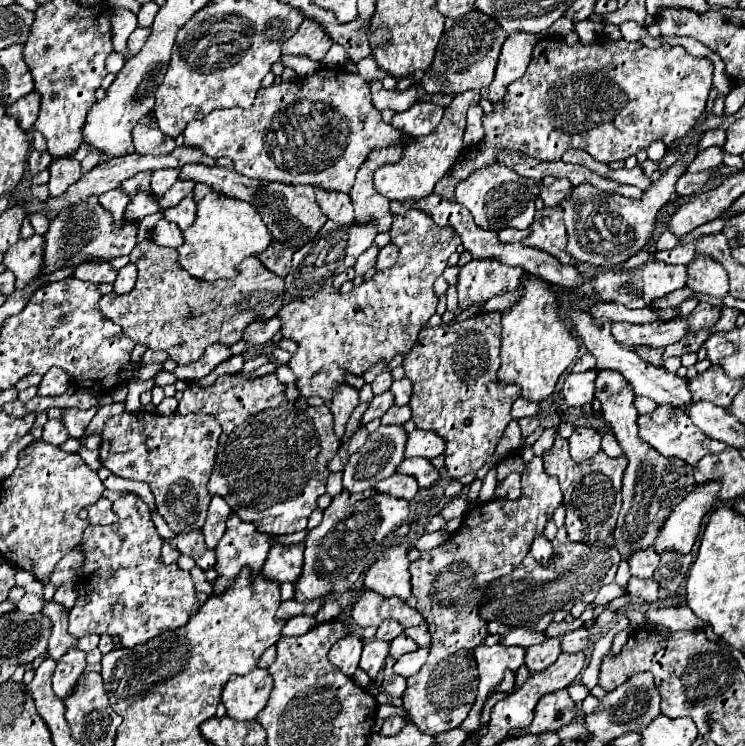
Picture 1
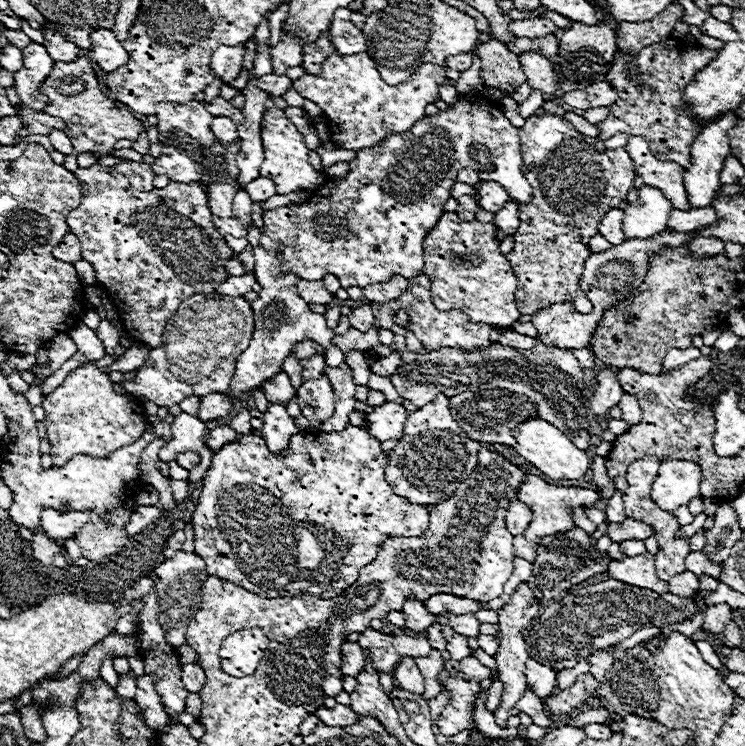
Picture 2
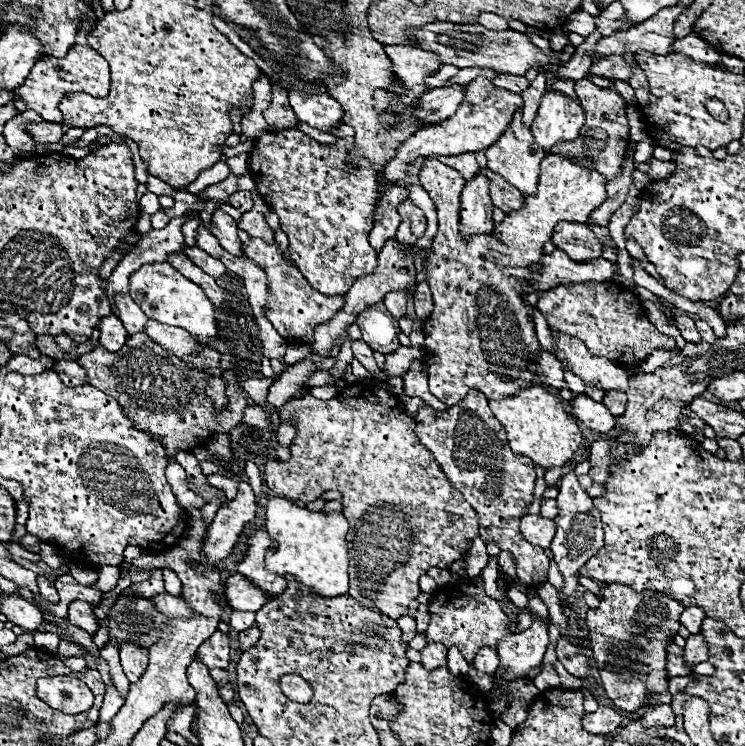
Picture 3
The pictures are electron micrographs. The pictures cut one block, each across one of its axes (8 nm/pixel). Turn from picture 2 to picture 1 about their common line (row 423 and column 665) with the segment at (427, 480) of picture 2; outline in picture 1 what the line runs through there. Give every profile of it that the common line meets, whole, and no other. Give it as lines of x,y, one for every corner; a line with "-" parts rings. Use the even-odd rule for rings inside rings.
658,406
652,414
640,416
638,418
638,426
640,426
640,436
644,442
648,442
650,446
654,446
654,450
658,450
662,456
670,458
680,458
686,464
696,466
698,460
702,460
702,456
706,454
718,454
726,448
726,444
708,438
706,434
700,432
698,426
694,426
690,422
690,418
686,418
684,412
678,412
676,408
666,408
666,406

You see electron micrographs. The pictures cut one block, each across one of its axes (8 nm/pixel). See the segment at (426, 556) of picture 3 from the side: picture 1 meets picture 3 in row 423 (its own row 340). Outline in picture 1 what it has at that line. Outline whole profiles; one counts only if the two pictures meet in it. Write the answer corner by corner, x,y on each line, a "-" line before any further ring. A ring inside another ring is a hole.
410,208
404,216
394,216
390,236
390,244
394,244
400,252
394,266
374,274
370,280
362,282
346,296
340,296
338,290
330,286
312,298
294,300
280,308
278,316
282,318
282,338
298,342
298,350
290,360
290,368
296,374
296,386
304,398
322,396
324,400
330,400
332,386
344,382
346,370
360,376
380,360
390,362
396,354
410,352
422,324
436,312
438,296
434,294
432,284
446,268
450,254
456,252
456,248
462,244
460,236
454,232
454,228
436,226
426,212
416,208

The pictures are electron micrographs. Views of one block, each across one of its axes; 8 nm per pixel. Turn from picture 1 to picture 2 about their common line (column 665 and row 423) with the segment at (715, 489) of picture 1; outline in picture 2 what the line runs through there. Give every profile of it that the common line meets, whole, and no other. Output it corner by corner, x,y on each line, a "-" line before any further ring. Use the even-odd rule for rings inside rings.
542,418
526,420
524,424
516,426
516,440
518,446
514,446
514,450
552,480
582,480
590,474
592,458
586,456
586,452
582,452
580,448
576,448
554,424

